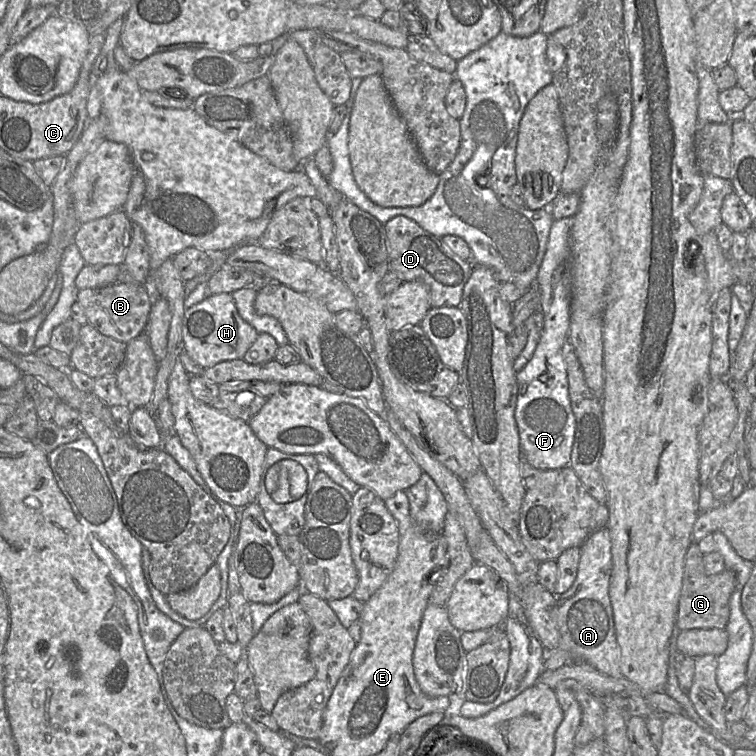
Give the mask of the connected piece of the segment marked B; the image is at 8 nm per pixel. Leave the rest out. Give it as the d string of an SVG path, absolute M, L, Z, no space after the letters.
M133 281L79 290L76 302L81 305L88 325L102 335L125 344L144 332L151 310L147 287Z

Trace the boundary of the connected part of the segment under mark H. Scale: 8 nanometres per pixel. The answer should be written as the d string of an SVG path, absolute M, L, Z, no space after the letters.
M231 293L212 294L185 310L182 337L184 350L204 369L223 361L243 359L259 333L238 313Z

